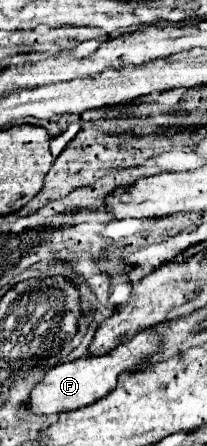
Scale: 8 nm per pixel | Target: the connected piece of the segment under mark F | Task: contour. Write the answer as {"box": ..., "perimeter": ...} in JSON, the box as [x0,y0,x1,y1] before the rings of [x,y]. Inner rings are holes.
{"box":[22,326,160,416],"perimeter":[[[160,326],[144,330],[130,340],[122,340],[122,344],[118,348],[114,348],[110,354],[86,356],[86,358],[78,358],[74,362],[66,362],[66,364],[58,364],[58,366],[50,368],[44,374],[44,378],[32,388],[30,398],[22,404],[22,410],[30,408],[34,414],[48,416],[48,414],[76,410],[76,408],[82,408],[86,404],[100,400],[116,386],[116,378],[120,372],[132,370],[132,368],[144,364],[150,356],[154,356],[158,352],[158,348],[160,348],[158,328]]]}

